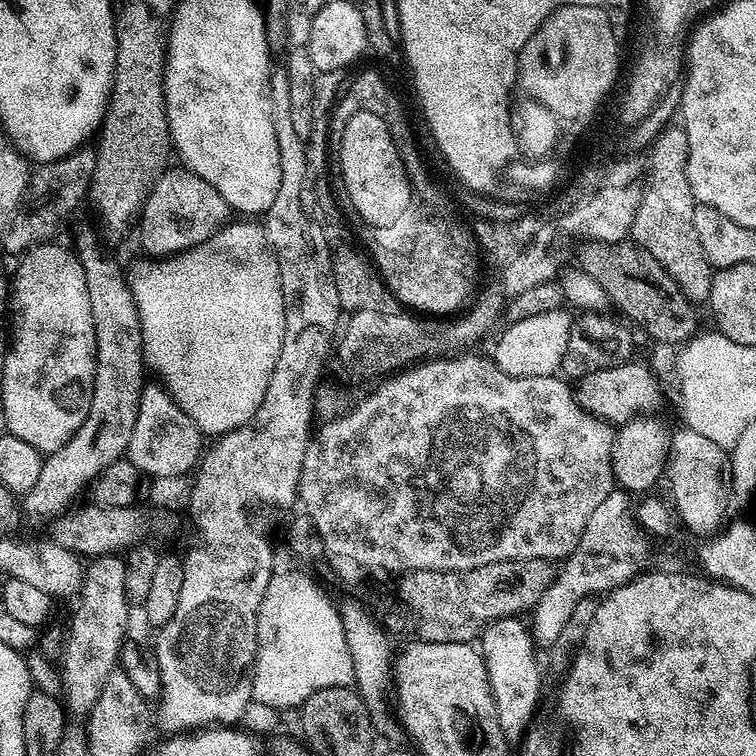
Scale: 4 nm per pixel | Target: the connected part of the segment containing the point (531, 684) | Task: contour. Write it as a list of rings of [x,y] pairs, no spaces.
[[[515,615],[493,620],[484,625],[478,637],[478,651],[484,659],[500,725],[505,737],[512,742],[519,741],[525,729],[533,723],[532,711],[540,700],[540,664],[536,661],[538,648],[531,627],[520,620],[523,619]]]

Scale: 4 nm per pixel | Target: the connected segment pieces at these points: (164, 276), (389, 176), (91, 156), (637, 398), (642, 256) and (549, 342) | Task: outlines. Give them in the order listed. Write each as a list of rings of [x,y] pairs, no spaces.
[[[229,223],[209,238],[199,244],[197,248],[189,248],[171,258],[162,258],[157,262],[144,262],[136,273],[131,273],[130,283],[132,293],[136,299],[136,305],[140,311],[140,325],[144,331],[144,355],[147,363],[161,372],[164,386],[171,392],[178,406],[200,428],[200,431],[212,438],[219,438],[225,432],[233,432],[238,426],[245,424],[258,410],[262,398],[266,394],[266,386],[274,374],[274,366],[278,362],[278,354],[282,350],[282,338],[284,337],[284,295],[280,289],[280,275],[278,274],[278,262],[276,255],[268,247],[268,238],[264,234],[263,227],[256,224]]]
[[[359,112],[346,122],[346,131],[342,134],[342,170],[338,173],[342,188],[352,188],[352,200],[356,200],[356,208],[368,216],[368,220],[376,220],[376,224],[387,224],[396,215],[404,212],[404,200],[408,200],[408,188],[404,188],[404,172],[400,172],[402,160],[396,160],[398,155],[394,141],[390,138],[390,130],[383,115],[372,112]]]
[[[81,146],[69,156],[39,165],[31,173],[22,215],[8,230],[6,243],[9,250],[20,254],[34,244],[51,241],[55,237],[52,235],[60,228],[60,219],[89,195],[95,165],[96,149],[92,146]]]
[[[629,362],[610,366],[606,370],[594,370],[575,385],[574,395],[581,408],[600,421],[612,426],[628,424],[637,418],[648,418],[660,408],[660,384],[656,376],[644,364]]]
[[[628,238],[613,244],[589,243],[583,249],[579,267],[590,274],[602,290],[606,290],[611,307],[616,307],[615,311],[621,317],[629,316],[624,318],[637,329],[640,327],[650,339],[660,344],[680,346],[697,335],[699,328],[696,327],[700,324],[697,305],[677,286],[674,278],[670,278],[658,258],[654,258],[654,254],[647,252],[642,245]]]
[[[564,308],[550,310],[550,314],[537,314],[535,318],[522,318],[522,322],[514,322],[505,327],[505,332],[496,340],[490,359],[498,370],[511,376],[555,376],[560,372],[562,354],[566,354],[566,342],[570,338],[570,326],[573,317],[567,316]]]

